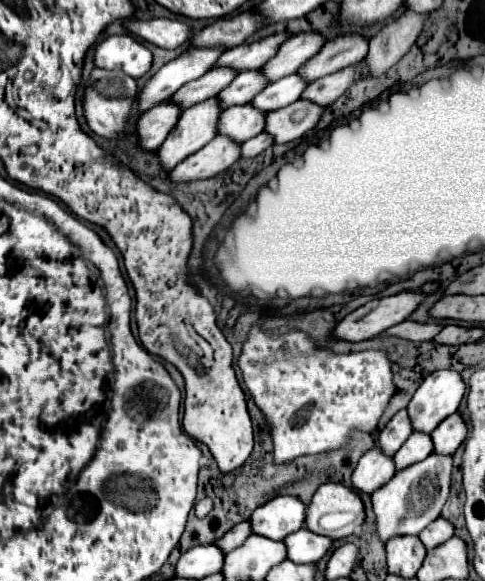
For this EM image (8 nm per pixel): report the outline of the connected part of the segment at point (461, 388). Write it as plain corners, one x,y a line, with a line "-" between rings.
456,370
432,372
408,404
412,428
432,432
446,416
458,410
466,394
466,382

